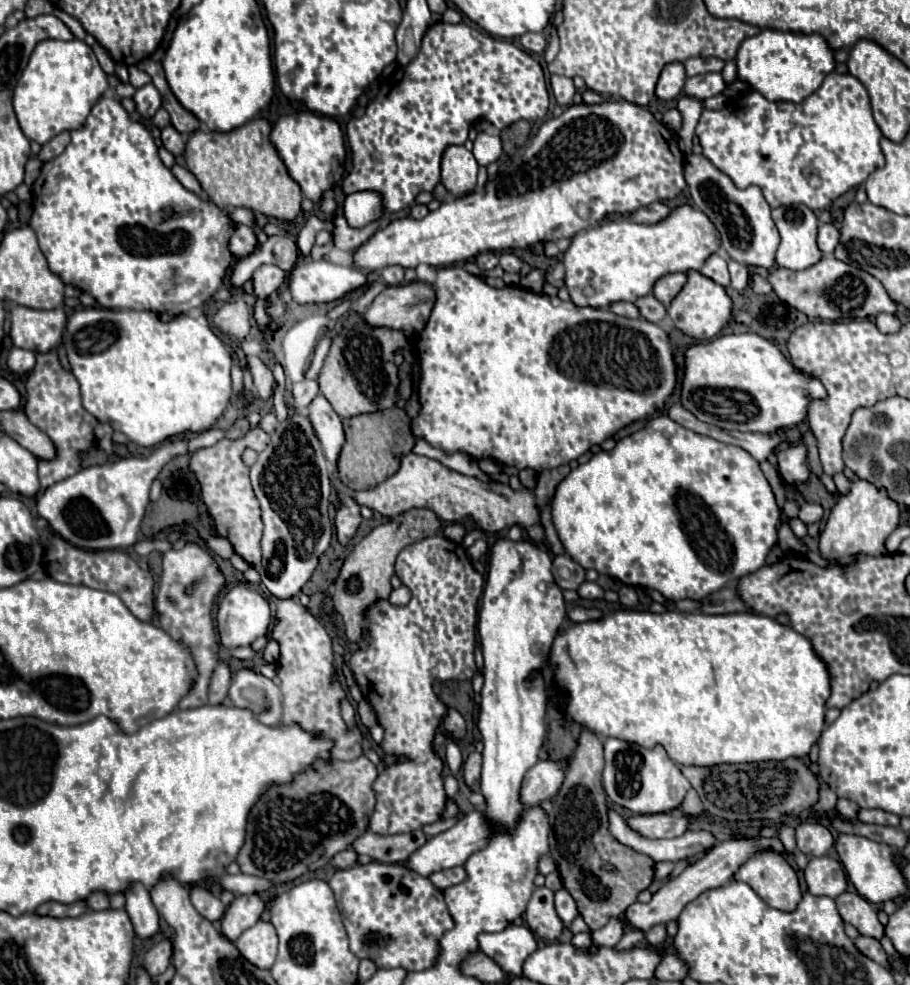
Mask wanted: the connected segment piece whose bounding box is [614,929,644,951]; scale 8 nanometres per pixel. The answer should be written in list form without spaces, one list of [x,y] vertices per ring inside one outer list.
[[[628,929],[623,935],[622,939],[614,946],[616,951],[630,949],[636,946],[638,941],[644,939],[644,933],[639,930]]]

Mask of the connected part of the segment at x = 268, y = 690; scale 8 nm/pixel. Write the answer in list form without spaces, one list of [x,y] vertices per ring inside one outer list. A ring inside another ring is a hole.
[[[242,668],[232,674],[228,696],[234,706],[246,708],[264,726],[276,726],[282,716],[282,692],[266,676]]]

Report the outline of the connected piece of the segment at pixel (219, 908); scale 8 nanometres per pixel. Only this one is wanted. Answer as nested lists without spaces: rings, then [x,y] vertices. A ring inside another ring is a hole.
[[[190,886],[190,900],[192,900],[194,908],[210,922],[220,920],[226,910],[226,906],[220,902],[220,898],[216,898],[210,890],[206,890],[202,886]]]

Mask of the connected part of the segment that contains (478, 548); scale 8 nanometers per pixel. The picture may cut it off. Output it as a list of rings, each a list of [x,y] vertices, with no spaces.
[[[476,540],[470,548],[466,548],[466,552],[468,552],[468,556],[470,556],[472,562],[476,562],[482,554],[486,554],[486,550],[488,550],[488,544],[484,540]]]

